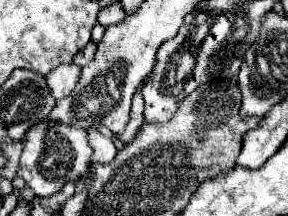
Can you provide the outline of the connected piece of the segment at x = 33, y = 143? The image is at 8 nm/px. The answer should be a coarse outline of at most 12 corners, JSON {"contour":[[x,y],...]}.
{"contour":[[27,130],[19,176],[51,196],[89,166],[87,130]]}

